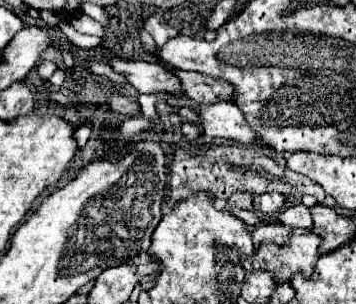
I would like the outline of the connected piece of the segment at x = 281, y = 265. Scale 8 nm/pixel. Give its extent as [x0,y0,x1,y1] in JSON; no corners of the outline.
[241,229,321,283]

